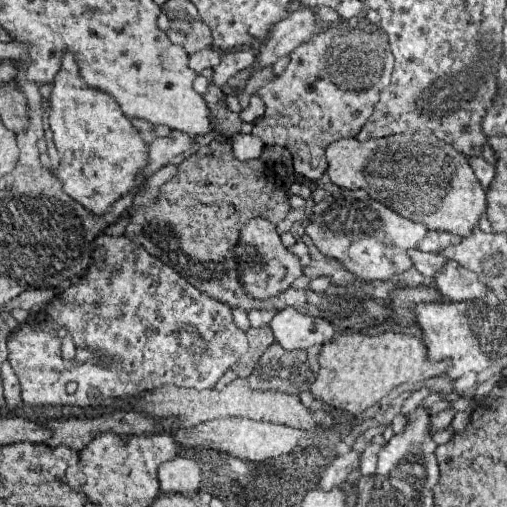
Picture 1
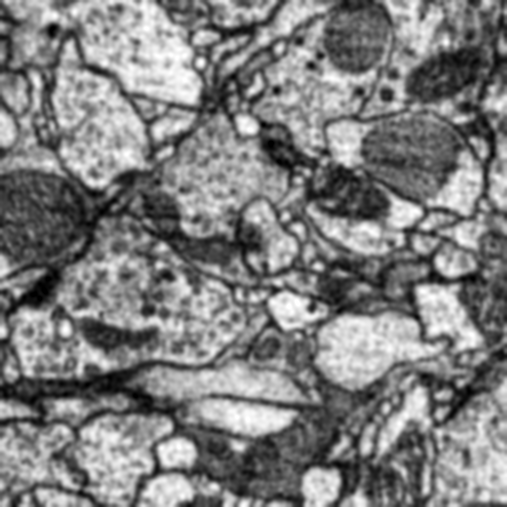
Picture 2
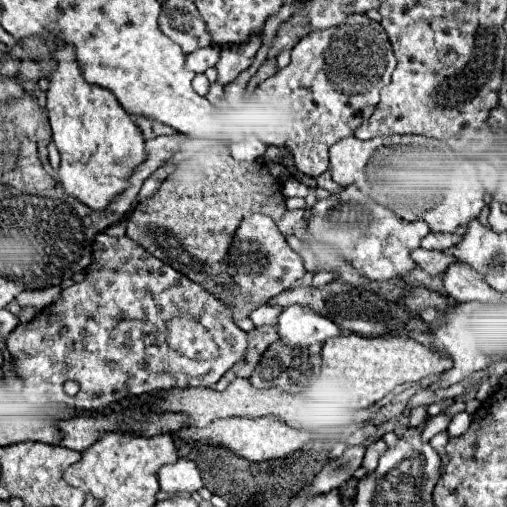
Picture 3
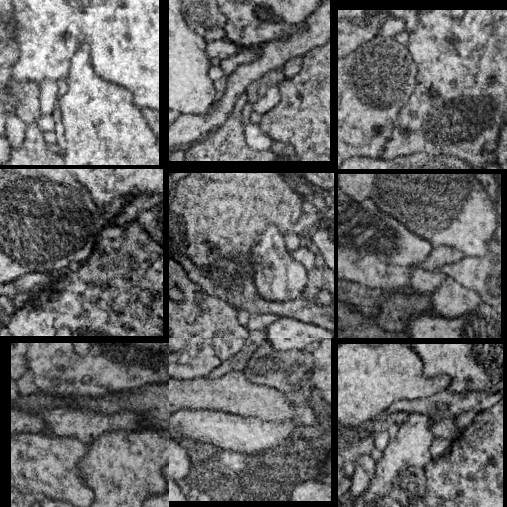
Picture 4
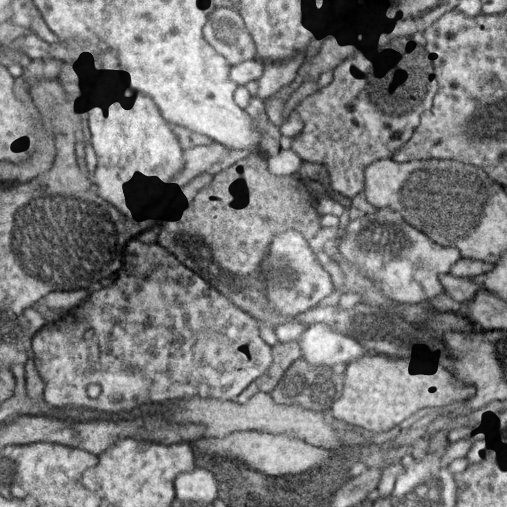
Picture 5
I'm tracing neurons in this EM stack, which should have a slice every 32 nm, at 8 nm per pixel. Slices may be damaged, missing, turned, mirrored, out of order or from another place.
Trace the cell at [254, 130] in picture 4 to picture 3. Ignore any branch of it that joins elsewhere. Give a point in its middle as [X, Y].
[252, 149]

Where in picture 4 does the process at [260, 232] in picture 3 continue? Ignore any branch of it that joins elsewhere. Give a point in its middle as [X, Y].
[278, 277]

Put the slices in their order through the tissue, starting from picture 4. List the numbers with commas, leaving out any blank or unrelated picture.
4, 2, 1, 5, 3

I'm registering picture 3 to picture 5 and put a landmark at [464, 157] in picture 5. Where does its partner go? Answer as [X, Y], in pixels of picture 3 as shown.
[426, 131]

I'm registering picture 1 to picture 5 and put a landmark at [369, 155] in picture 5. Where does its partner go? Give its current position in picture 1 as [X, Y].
[331, 135]

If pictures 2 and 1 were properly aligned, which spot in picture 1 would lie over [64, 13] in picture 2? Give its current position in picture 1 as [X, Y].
[63, 36]

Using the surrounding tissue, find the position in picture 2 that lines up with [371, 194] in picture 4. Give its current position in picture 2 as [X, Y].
[361, 162]

